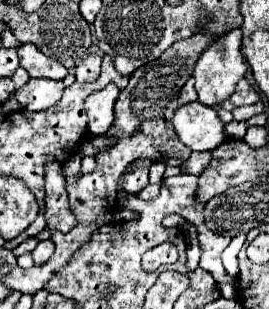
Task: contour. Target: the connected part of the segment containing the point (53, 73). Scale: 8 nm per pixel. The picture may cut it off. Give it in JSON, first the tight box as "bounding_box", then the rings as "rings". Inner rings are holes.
{"bounding_box":[18,44,68,80],"rings":[[[22,44],[18,48],[20,66],[28,70],[32,78],[50,78],[50,80],[64,80],[68,70],[48,56],[44,56],[34,44]]]}

